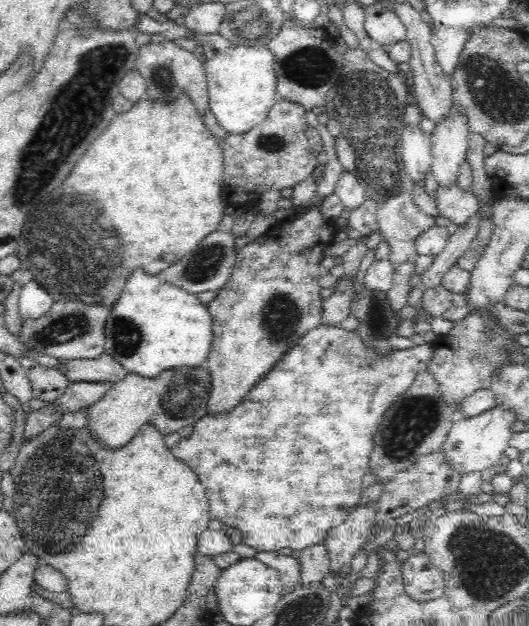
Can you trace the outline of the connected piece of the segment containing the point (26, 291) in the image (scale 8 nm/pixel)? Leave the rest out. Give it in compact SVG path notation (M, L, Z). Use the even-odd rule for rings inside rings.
M34 279L23 284L19 294L16 307L23 320L26 318L40 318L46 314L56 298L52 297L47 290L44 290Z

